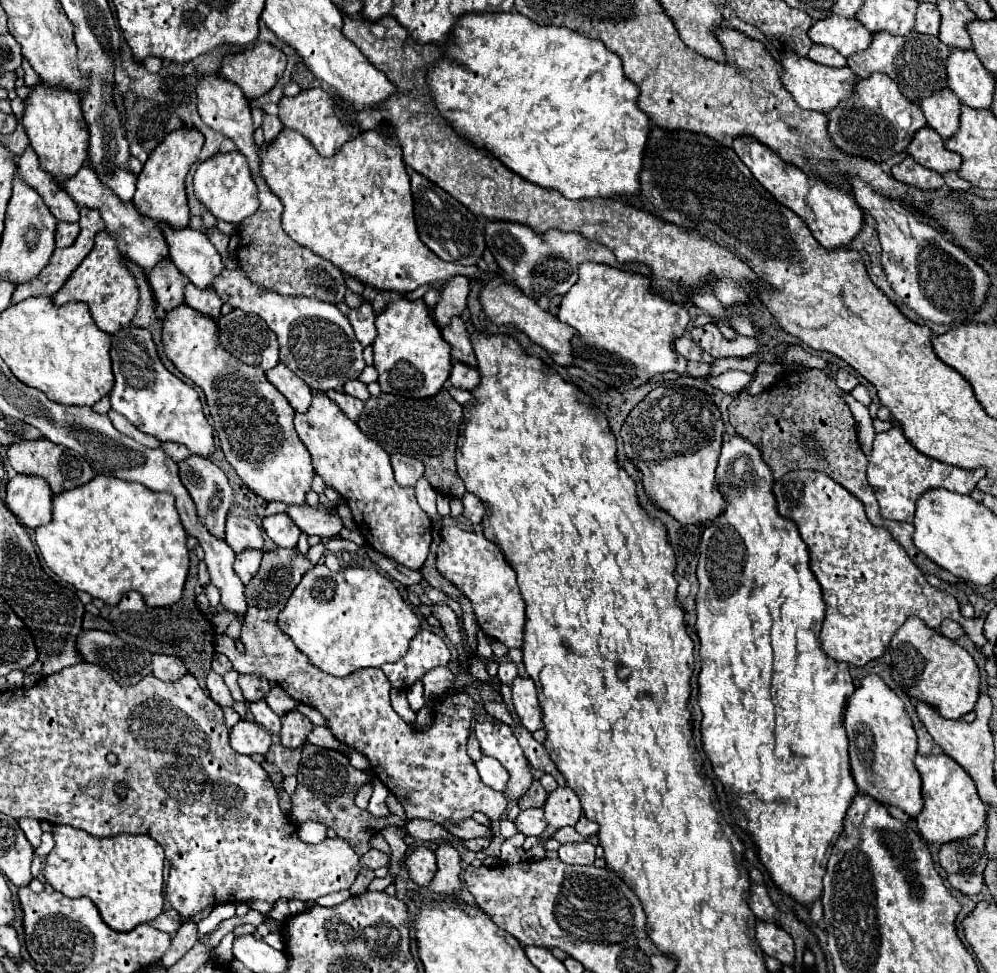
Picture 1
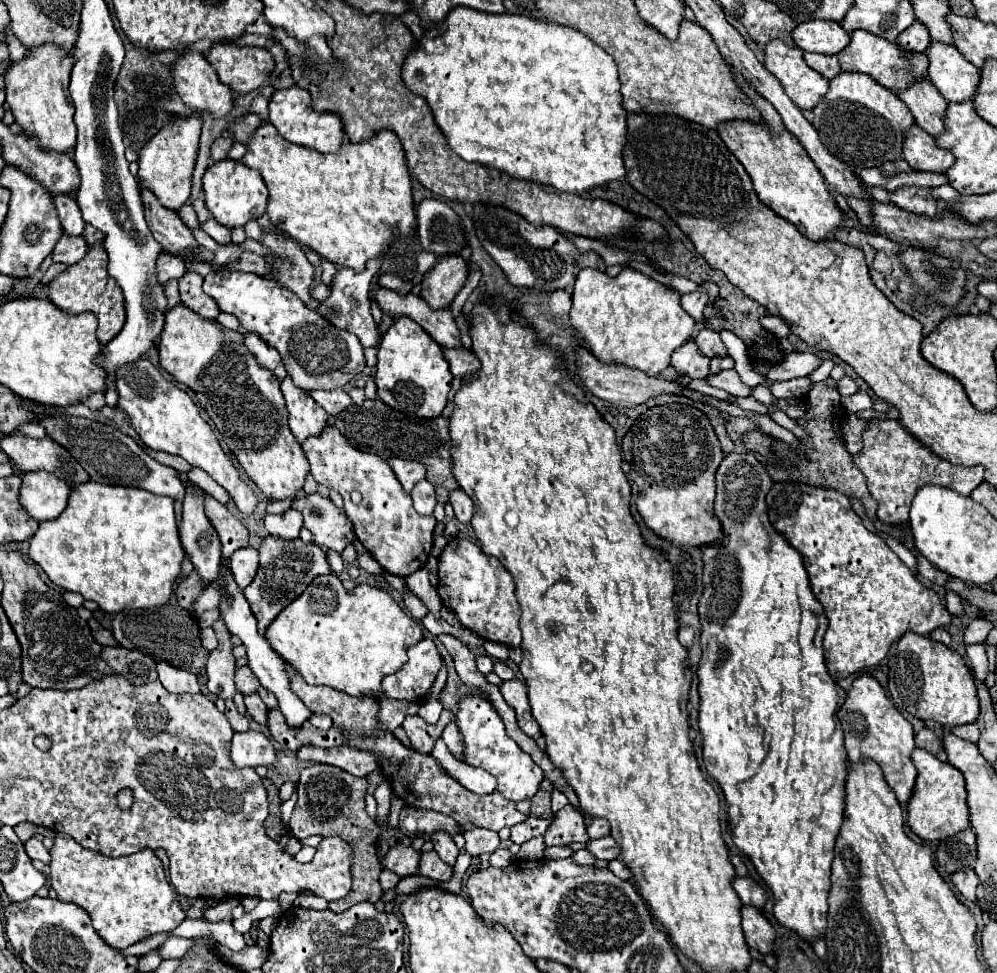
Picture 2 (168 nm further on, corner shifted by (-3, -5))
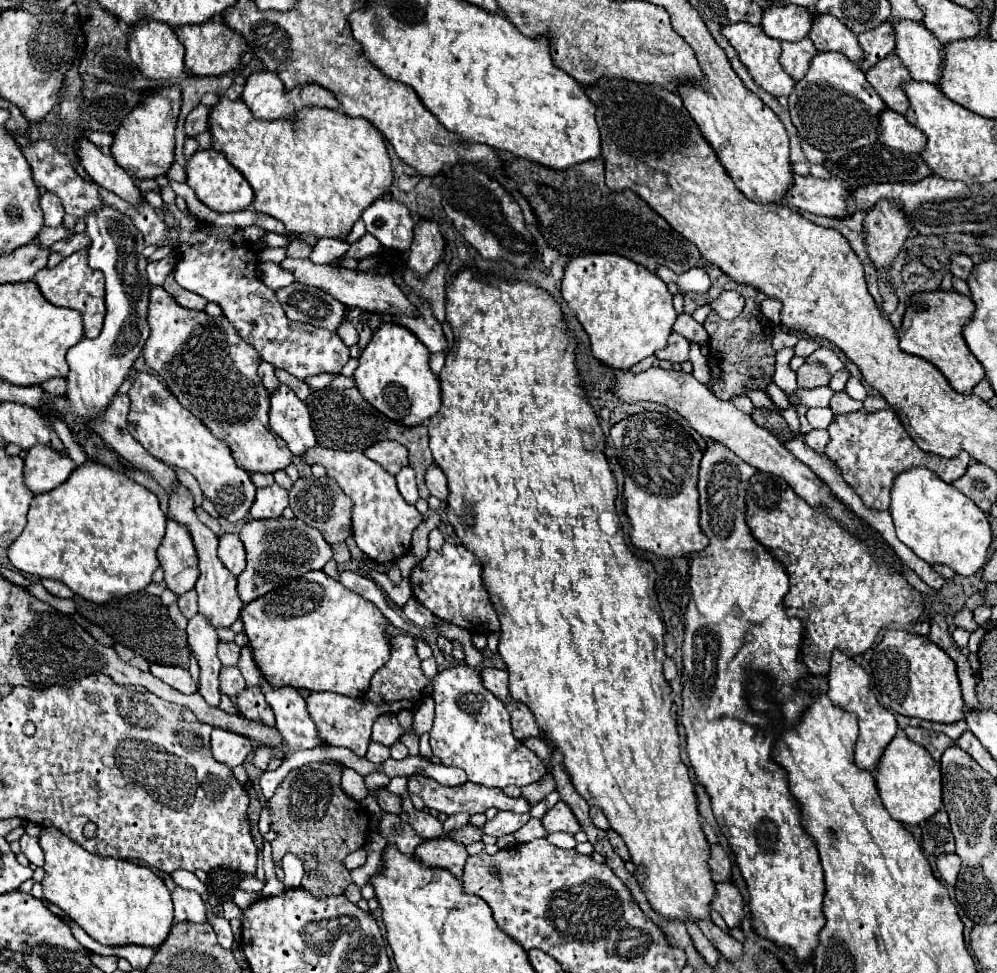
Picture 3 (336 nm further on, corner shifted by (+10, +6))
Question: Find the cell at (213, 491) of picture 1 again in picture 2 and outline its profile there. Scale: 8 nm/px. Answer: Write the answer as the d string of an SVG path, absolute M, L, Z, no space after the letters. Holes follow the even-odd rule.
M193 482L187 484L179 538L195 570L207 584L211 584L221 570L221 540L205 516L205 492Z

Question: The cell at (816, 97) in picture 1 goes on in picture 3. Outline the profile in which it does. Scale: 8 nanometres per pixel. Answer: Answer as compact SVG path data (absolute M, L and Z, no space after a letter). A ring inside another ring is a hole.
M736 23L736 25L728 25L728 27L722 27L720 33L730 41L730 45L736 49L738 53L738 59L740 63L748 69L750 77L754 79L754 83L758 87L762 87L764 91L772 93L774 97L782 97L782 95L790 95L792 89L794 89L794 79L788 77L784 73L784 69L780 67L778 63L778 57L780 57L780 41L772 39L772 37L766 37L764 31L756 25L748 25L748 23Z

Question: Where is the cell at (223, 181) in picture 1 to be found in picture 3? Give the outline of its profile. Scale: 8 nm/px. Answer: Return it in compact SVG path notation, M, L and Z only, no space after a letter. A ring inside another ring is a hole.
M208 149L208 151L196 151L186 165L186 183L194 189L196 197L208 205L210 209L218 211L218 213L230 213L230 211L244 211L252 205L254 199L254 191L248 185L248 181L236 171L236 167L232 167L226 157L216 151L216 149Z

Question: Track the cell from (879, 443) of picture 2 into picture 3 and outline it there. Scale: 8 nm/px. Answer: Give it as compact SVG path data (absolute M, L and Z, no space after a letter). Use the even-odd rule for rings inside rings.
M860 409L856 413L834 415L828 427L828 435L830 435L830 443L826 445L824 453L836 461L836 465L842 471L842 477L860 495L864 505L876 511L884 511L890 507L890 489L898 473L912 467L928 467L942 481L952 483L966 473L970 463L970 455L964 451L952 459L922 451L904 431L898 415L892 409L874 411L874 413Z

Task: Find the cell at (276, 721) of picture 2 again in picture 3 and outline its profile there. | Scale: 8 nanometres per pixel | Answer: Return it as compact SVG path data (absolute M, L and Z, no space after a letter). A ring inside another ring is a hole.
M254 685L254 687L246 687L244 693L240 693L236 697L236 705L240 709L242 705L242 715L246 719L252 719L252 721L260 721L268 727L274 727L274 713L270 709L270 705L266 703L264 695L262 695L262 689L260 685Z

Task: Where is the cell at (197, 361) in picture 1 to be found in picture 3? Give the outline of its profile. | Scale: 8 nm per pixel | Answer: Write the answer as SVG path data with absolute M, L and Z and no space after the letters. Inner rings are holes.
M150 285L148 325L150 337L144 345L146 365L166 381L168 389L182 407L192 411L218 439L224 439L228 443L238 467L246 469L248 473L274 473L292 463L292 453L284 445L284 439L276 437L276 433L272 433L268 425L270 399L256 373L262 359L252 345L242 341L242 337L236 333L232 323L226 321L226 317L210 317L204 311L184 309L162 287Z

